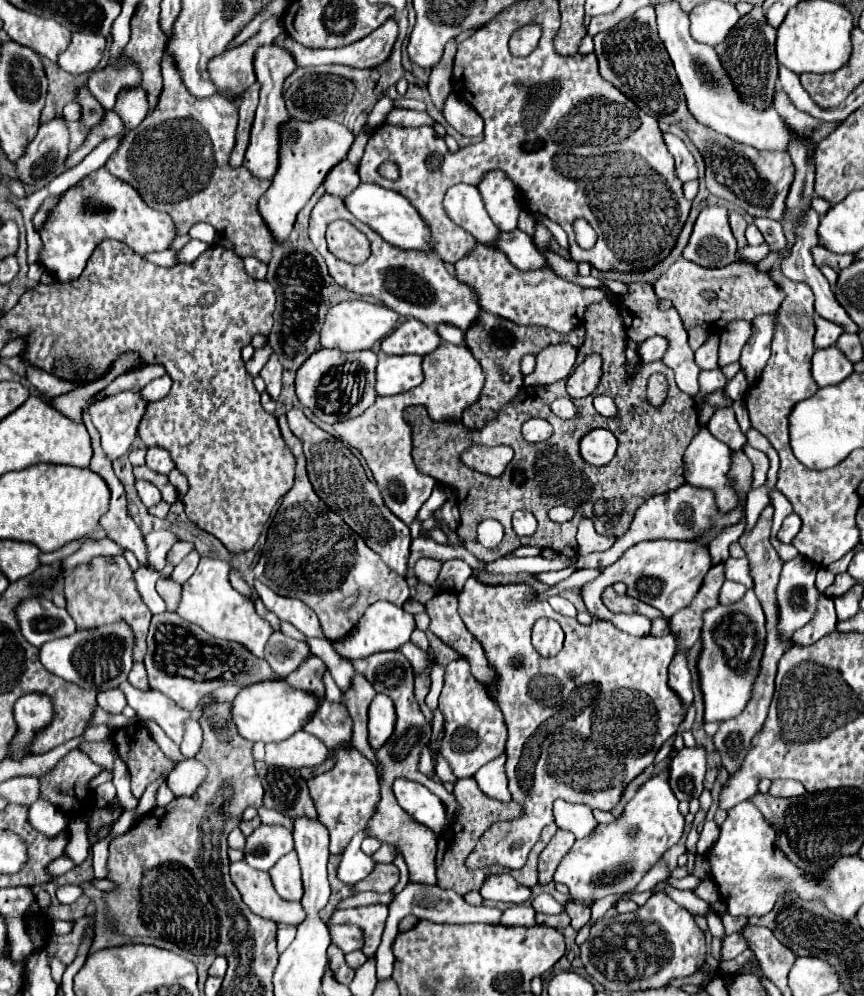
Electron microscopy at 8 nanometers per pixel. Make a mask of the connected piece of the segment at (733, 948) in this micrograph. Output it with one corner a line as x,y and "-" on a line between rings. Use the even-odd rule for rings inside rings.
740,934
724,936
724,940
722,940
722,948
720,948
720,960
736,958
742,950
746,950
746,942
742,940

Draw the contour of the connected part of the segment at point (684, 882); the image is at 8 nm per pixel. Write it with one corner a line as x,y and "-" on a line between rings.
686,876
682,880
674,880
674,878
668,878
668,884
678,888
678,890
694,890
698,884
700,884
700,878
696,876

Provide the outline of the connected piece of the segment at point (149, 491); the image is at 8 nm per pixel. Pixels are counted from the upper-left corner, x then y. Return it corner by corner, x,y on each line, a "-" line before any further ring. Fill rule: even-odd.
138,480
138,482
136,482
136,490
138,490
138,496
140,496
140,500
142,500
142,504
144,504
146,508
152,508
152,506
156,506
156,504
162,500
160,490
158,490
156,486
152,486
150,482

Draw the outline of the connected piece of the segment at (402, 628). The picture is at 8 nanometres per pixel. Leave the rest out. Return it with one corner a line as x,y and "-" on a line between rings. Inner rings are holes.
376,602
364,612
360,622
356,624
356,628
348,636
344,636
344,638
340,638
340,640
336,640
332,644
338,650
338,654
342,650
340,656
344,656
346,660
364,658
364,656
370,656
370,654
376,654
376,652
398,650
402,644
406,644
410,640
410,634
412,634
414,628
416,626
414,626
414,616
412,614
404,612
402,608
398,608
398,606
390,604
390,602

